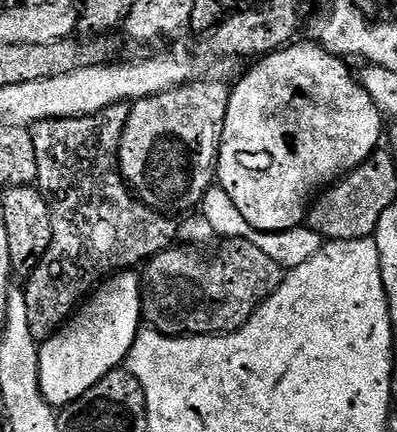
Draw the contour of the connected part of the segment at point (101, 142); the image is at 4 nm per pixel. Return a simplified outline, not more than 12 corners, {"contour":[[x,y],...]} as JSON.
{"contour":[[127,104],[31,126],[50,207],[23,288],[48,341],[177,242],[120,174]]}

